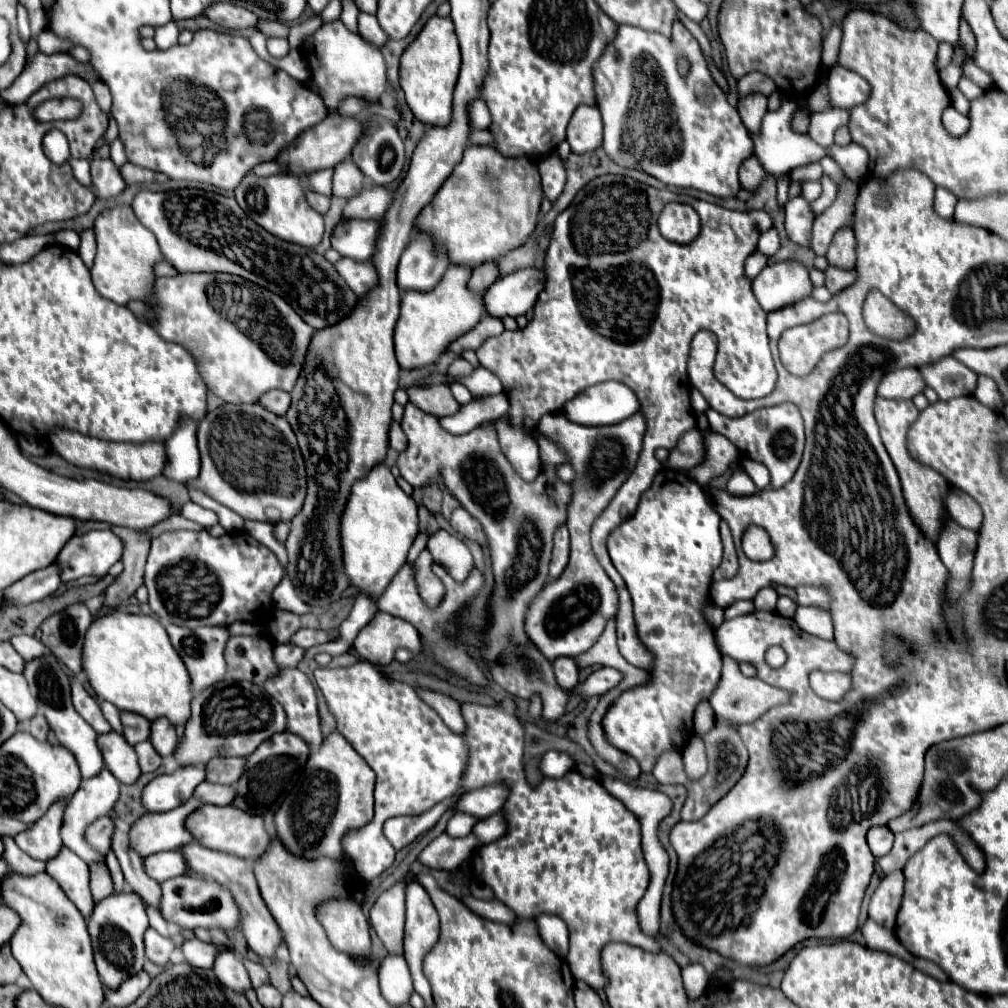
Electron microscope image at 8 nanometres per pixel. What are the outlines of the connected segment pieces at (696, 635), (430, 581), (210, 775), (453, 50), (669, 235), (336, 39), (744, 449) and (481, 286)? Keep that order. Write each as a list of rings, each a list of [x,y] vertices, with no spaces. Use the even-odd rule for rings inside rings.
[[[671,468],[657,474],[655,484],[641,496],[637,512],[627,522],[617,526],[617,530],[613,530],[607,540],[613,566],[625,580],[633,598],[637,634],[641,642],[655,654],[655,670],[649,686],[621,694],[621,698],[607,710],[603,718],[603,730],[615,748],[637,758],[643,772],[653,768],[653,762],[661,752],[669,750],[671,746],[683,748],[693,732],[691,726],[695,706],[713,694],[721,678],[721,654],[715,644],[713,628],[701,616],[703,590],[709,590],[711,574],[721,564],[723,554],[719,522],[721,518],[703,488],[689,480],[681,470]]]
[[[425,548],[419,558],[413,562],[413,574],[415,574],[415,582],[417,582],[417,590],[421,594],[421,600],[427,606],[437,606],[441,602],[441,598],[445,596],[445,588],[441,584],[441,580],[431,572],[431,554]]]
[[[213,758],[207,762],[207,782],[235,784],[245,768],[245,758]]]
[[[431,16],[423,26],[421,34],[403,52],[399,66],[399,82],[405,92],[405,100],[417,120],[431,126],[447,126],[451,122],[453,90],[459,76],[459,68],[461,52],[451,18]]]
[[[667,204],[659,216],[659,230],[669,242],[689,244],[699,234],[699,216],[687,204]]]
[[[341,20],[323,24],[315,34],[303,40],[299,50],[311,68],[311,78],[329,112],[337,112],[347,96],[379,102],[381,94],[387,90],[387,66],[381,50],[347,30]]]
[[[787,402],[787,404],[773,406],[773,408],[759,408],[741,418],[727,418],[715,410],[707,410],[707,420],[709,420],[711,430],[729,438],[743,456],[757,460],[769,468],[773,488],[781,488],[793,478],[801,462],[803,444],[805,444],[803,418],[795,404]]]
[[[487,262],[487,264],[481,264],[481,266],[473,268],[469,286],[475,292],[485,292],[497,278],[499,278],[499,266],[497,266],[497,262]]]

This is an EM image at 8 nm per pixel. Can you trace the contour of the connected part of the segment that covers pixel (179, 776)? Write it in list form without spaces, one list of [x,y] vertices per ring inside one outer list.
[[[205,766],[177,768],[173,774],[157,776],[145,786],[143,804],[149,812],[169,812],[185,804],[203,780]]]

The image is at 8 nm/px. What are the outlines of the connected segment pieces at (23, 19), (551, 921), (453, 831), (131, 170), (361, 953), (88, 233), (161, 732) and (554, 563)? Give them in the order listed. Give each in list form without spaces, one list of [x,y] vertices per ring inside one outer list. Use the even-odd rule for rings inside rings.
[[[18,3],[17,5],[17,20],[18,20],[18,27],[21,39],[25,44],[28,43],[30,36],[31,36],[31,30],[30,30],[30,24],[29,24],[29,18],[28,14],[26,14],[26,9]]]
[[[553,914],[537,916],[537,924],[539,924],[539,932],[541,932],[543,942],[553,952],[557,952],[561,958],[565,958],[567,950],[569,950],[569,930],[567,930],[567,924],[559,916],[553,916]]]
[[[459,812],[459,814],[455,814],[455,816],[449,820],[449,824],[447,824],[447,834],[453,836],[453,838],[463,838],[463,836],[467,836],[467,834],[473,830],[473,826],[475,826],[479,820],[481,820],[481,818],[473,816],[473,814]]]
[[[131,162],[121,166],[121,174],[123,174],[127,184],[151,184],[151,182],[157,182],[157,172],[145,170],[145,168],[141,168],[137,164],[131,164]]]
[[[329,898],[329,902],[321,902],[317,906],[317,920],[337,950],[355,958],[371,956],[371,926],[353,898]]]
[[[87,228],[81,232],[81,246],[77,250],[77,254],[81,256],[81,260],[91,268],[93,260],[95,260],[95,250],[97,250],[97,242],[95,242],[95,230]]]
[[[159,718],[151,724],[151,736],[149,736],[153,748],[157,750],[157,754],[161,758],[167,758],[175,752],[177,748],[177,734],[175,734],[175,728],[169,720],[165,718]]]
[[[561,526],[555,534],[555,546],[553,546],[553,558],[549,564],[549,576],[557,578],[569,562],[569,532],[565,526]]]

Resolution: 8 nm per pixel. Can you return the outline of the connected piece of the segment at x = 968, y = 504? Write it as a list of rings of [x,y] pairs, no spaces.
[[[959,488],[949,490],[947,512],[951,514],[953,520],[957,520],[957,524],[963,524],[969,530],[979,530],[981,528],[983,514],[981,514],[980,506],[969,494],[965,494]]]

